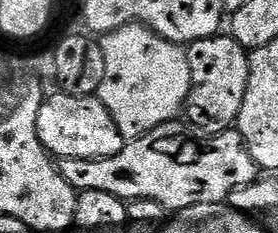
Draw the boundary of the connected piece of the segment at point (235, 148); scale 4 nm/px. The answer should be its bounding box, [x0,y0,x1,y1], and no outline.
[61,122,258,214]

